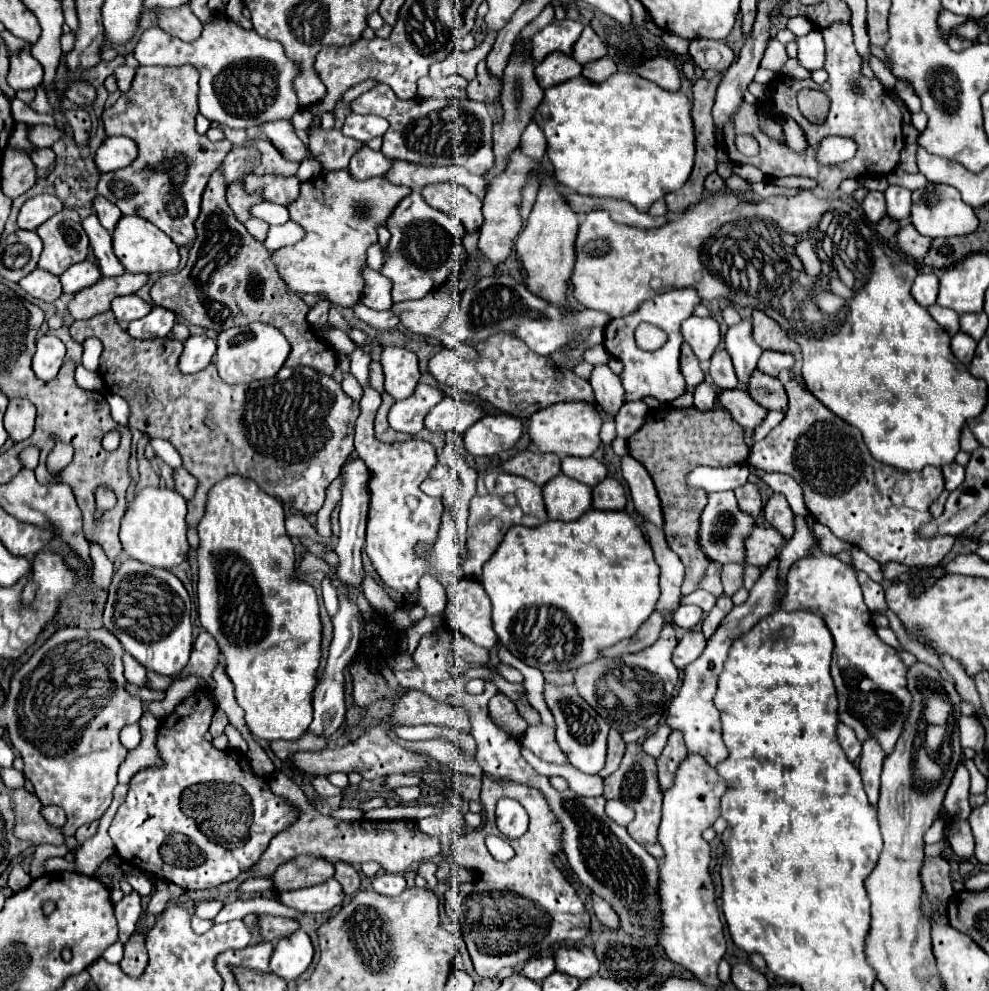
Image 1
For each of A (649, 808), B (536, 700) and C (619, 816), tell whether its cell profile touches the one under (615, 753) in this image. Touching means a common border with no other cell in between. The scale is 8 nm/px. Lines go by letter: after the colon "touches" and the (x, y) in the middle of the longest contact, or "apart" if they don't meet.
A: touches (619, 764)
B: apart
C: apart

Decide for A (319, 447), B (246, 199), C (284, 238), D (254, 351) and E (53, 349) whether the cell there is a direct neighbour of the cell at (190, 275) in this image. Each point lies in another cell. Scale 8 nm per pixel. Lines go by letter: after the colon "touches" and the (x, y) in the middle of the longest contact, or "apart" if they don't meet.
A: touches (309, 366)
B: touches (231, 208)
C: touches (268, 247)
D: touches (272, 326)
E: apart

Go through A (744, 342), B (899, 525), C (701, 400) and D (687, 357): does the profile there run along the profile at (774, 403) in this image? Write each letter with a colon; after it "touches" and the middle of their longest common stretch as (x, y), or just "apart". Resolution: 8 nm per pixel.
A: touches (749, 378)
B: touches (787, 398)
C: apart
D: apart

